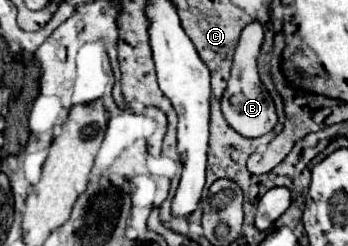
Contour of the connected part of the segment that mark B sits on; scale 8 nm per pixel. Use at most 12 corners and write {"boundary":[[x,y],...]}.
{"boundary":[[251,21],[235,49],[221,109],[243,137],[277,125],[259,79],[263,25]]}

